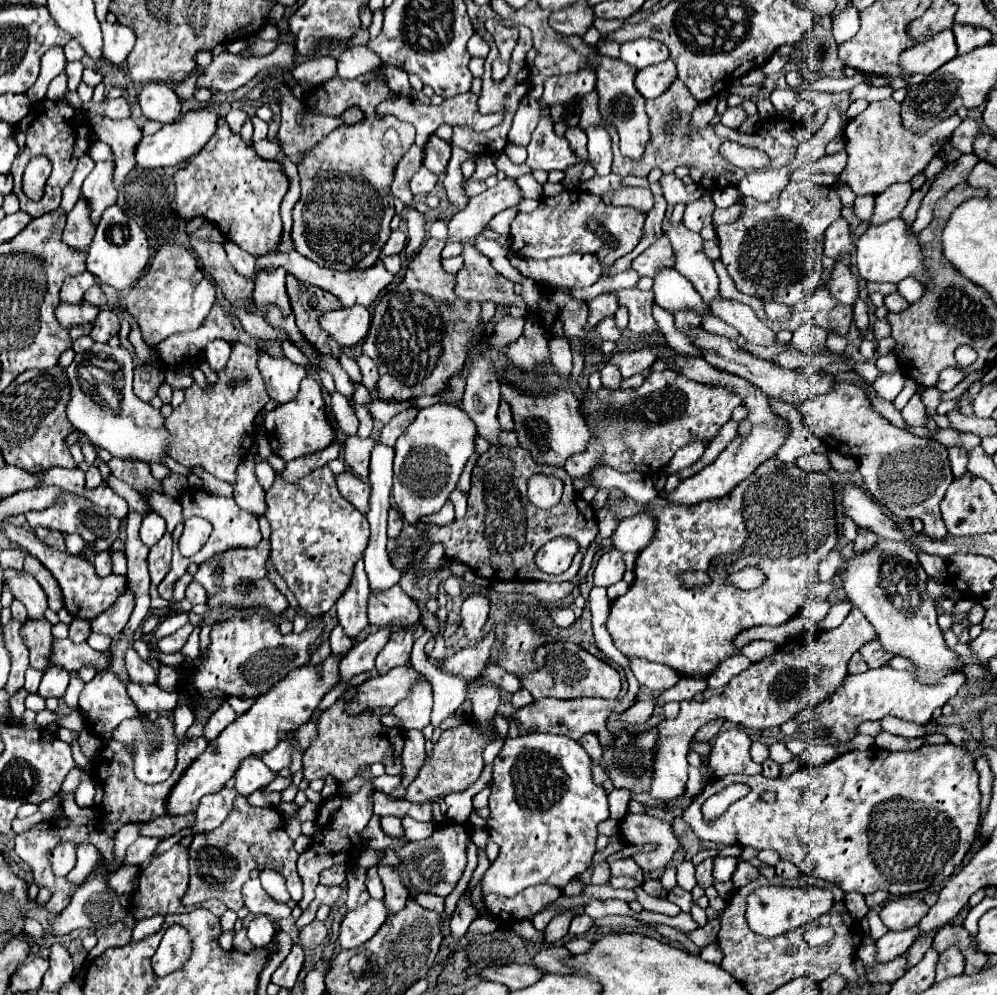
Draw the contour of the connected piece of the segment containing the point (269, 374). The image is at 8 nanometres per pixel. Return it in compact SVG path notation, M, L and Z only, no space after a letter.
M260 354L260 372L264 376L270 398L278 404L296 398L300 392L300 382L308 376L304 366L298 366L288 358L270 358L268 354Z

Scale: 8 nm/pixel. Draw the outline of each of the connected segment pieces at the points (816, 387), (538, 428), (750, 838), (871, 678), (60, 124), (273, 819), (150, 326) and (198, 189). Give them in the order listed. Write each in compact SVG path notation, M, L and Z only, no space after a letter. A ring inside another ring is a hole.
M694 326L694 328L688 328L686 332L686 338L702 352L702 356L708 360L708 364L712 364L714 368L718 370L726 370L726 372L732 372L732 374L738 374L742 378L746 378L748 382L752 382L754 386L762 388L762 392L766 396L776 396L784 402L792 402L792 404L800 404L808 398L814 398L818 394L826 394L832 384L834 384L834 378L826 376L826 374L808 374L808 372L802 372L802 370L788 370L788 368L780 368L778 364L770 362L770 360L764 360L764 358L758 358L746 350L742 350L738 346L736 340L730 340L726 336L720 336L720 334L714 334L714 332L708 332L704 330L702 326Z
M502 384L500 388L502 388L502 398L512 408L518 442L532 454L534 462L542 466L558 468L558 466L564 466L572 454L580 454L588 448L590 428L580 410L580 400L570 390L558 390L548 396L532 398L532 396L520 394L508 384Z
M924 744L914 752L888 752L872 746L868 750L852 750L840 754L822 766L800 766L786 778L764 778L762 774L728 774L724 778L710 780L692 800L682 818L700 840L752 846L756 850L776 850L782 860L796 864L804 874L836 884L844 892L860 892L866 896L876 890L886 890L894 896L902 896L938 886L936 882L940 878L952 876L954 870L962 864L964 854L976 840L980 822L978 772L974 768L974 758L952 744ZM734 782L748 784L750 794L734 802L716 822L706 824L700 806L710 796ZM764 790L774 790L776 802L762 802L760 794Z
M886 666L868 670L858 676L848 676L830 698L826 698L820 706L816 706L816 710L814 710L816 724L818 724L818 728L830 730L830 736L834 736L840 742L852 740L856 734L856 726L860 722L880 720L888 714L896 716L900 720L906 720L906 722L924 724L932 718L934 708L942 708L952 696L956 696L956 692L964 684L964 680L966 678L962 674L958 674L958 676L950 674L942 680L940 686L938 684L926 686L926 684L916 682L912 678L912 674L908 674L908 670L900 672L900 670L892 670Z
M44 98L42 102L38 102L38 104L34 104L34 108L28 112L28 118L24 118L24 122L20 122L20 124L16 124L16 128L14 128L14 138L16 138L16 142L18 142L18 148L20 148L20 152L18 152L18 156L16 156L16 160L14 160L14 164L12 164L12 176L14 176L14 194L18 196L18 200L20 200L20 210L24 210L24 212L28 212L32 218L38 218L38 216L42 216L44 212L50 212L50 210L56 210L58 206L60 206L60 198L62 198L62 190L64 190L64 186L70 182L70 178L72 178L72 172L74 172L74 168L76 168L76 156L72 156L72 154L76 154L78 152L78 156L80 154L84 154L84 152L88 152L88 146L90 146L90 142L88 142L88 128L86 128L86 116L84 114L80 114L80 110L74 110L76 114L70 118L70 112L68 112L68 102L66 100L48 100L48 98ZM36 156L46 156L50 162L52 162L52 174L50 174L50 178L48 178L48 182L46 182L46 188L44 188L44 196L36 202L36 200L30 200L26 194L24 194L24 190L22 190L22 174L24 174L24 168L28 166L28 162L32 160L32 158L36 158Z
M238 796L234 800L234 810L222 826L194 836L190 844L190 884L182 902L184 906L196 906L210 898L218 898L230 910L238 912L244 908L240 888L248 880L250 870L262 870L268 866L286 878L287 890L292 900L298 902L302 898L302 882L296 872L296 860L298 852L284 830L284 820L280 814L274 808L254 808L244 796Z
M164 244L152 258L150 266L146 268L146 274L128 292L126 310L138 320L144 342L148 346L156 346L172 334L196 330L208 316L214 300L214 284L202 274L196 264L196 258L184 246Z
M218 118L218 126L214 136L208 140L204 150L200 154L192 156L190 162L180 168L174 174L174 200L176 208L182 218L192 218L192 216L204 216L208 222L214 222L228 240L238 244L242 250L254 254L254 256L264 256L272 252L282 234L282 220L280 220L280 202L288 190L288 178L282 172L282 166L274 160L264 160L260 158L250 144L246 144L240 134L234 134L224 118Z

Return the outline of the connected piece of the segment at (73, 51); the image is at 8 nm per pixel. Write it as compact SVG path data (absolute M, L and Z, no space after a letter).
M70 40L64 46L64 54L66 54L66 60L80 60L84 56L84 50L82 50L82 46L76 40Z

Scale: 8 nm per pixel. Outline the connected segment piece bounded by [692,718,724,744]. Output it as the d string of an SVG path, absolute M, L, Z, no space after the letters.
M722 718L704 724L704 726L692 736L692 744L694 744L694 742L710 742L710 740L720 732L720 726L722 726L722 724L724 724Z

